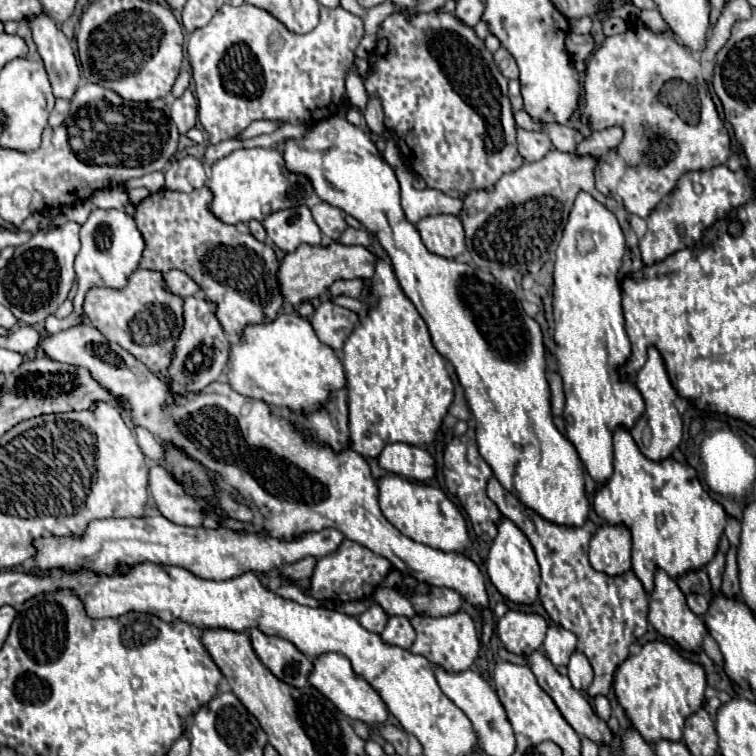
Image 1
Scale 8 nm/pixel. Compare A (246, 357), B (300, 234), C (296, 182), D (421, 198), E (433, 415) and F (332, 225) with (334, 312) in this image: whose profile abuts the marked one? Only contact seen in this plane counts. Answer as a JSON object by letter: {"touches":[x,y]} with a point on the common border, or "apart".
{"A":{"touches":[320,339]},"B":"apart","C":"apart","D":"apart","E":{"touches":[349,334]},"F":"apart"}

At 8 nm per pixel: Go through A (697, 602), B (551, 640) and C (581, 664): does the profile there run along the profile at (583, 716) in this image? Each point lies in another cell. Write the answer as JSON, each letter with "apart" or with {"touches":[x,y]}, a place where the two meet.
{"A":"apart","B":{"touches":[547,658]},"C":{"touches":[574,687]}}

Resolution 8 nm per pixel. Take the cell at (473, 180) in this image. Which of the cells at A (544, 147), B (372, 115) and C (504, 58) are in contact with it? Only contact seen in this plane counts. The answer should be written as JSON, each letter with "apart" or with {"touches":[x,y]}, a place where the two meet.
{"A":{"touches":[517,146]},"B":{"touches":[380,110]},"C":{"touches":[498,68]}}

